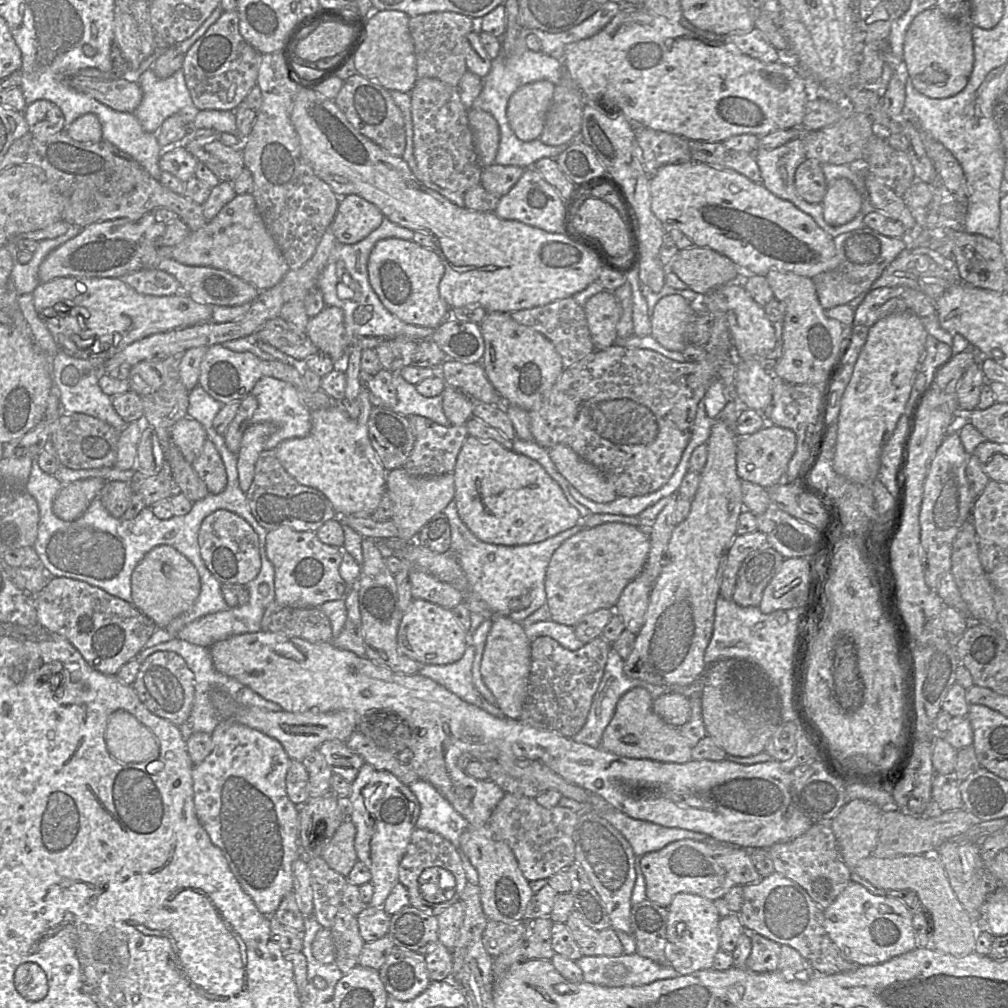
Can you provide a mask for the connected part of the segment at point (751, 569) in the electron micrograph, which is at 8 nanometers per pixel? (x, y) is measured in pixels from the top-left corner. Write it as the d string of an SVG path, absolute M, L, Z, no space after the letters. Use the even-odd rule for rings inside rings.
M771 546L750 553L737 573L732 600L742 607L759 607L764 589L777 573L784 559Z

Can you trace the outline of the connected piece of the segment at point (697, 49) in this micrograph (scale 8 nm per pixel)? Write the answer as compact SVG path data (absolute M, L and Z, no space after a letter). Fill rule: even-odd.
M644 7L619 10L600 32L590 38L567 45L561 61L570 79L582 92L587 104L594 106L610 118L617 118L619 115L622 115L635 126L644 126L657 131L663 131L687 140L723 142L732 136L741 134L753 134L762 137L778 130L802 127L802 120L808 102L804 80L800 77L797 70L789 64L783 64L778 61L775 63L761 62L742 54L733 44L710 41L687 30L680 23L649 12Z

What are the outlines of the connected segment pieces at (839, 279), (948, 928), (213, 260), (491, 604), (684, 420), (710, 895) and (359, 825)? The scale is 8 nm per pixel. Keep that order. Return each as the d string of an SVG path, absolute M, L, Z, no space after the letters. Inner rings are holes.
M864 226L863 228L840 234L833 238L838 265L830 271L812 278L817 297L824 310L848 304L864 292L868 292L884 269L907 248L902 238L890 238Z
M938 850L929 851L923 855L905 855L894 858L877 858L870 855L861 859L852 871L877 888L915 891L924 910L933 921L931 947L942 953L959 957L975 951L978 935L976 923L955 895L940 861Z
M252 194L236 195L212 220L190 234L174 246L157 247L161 258L170 258L189 266L207 266L229 272L253 285L259 291L267 290L278 284L290 270L280 248L269 233Z
M454 499L443 510L451 530L449 552L456 558L468 580L468 591L463 603L471 613L491 618L496 615L509 616L521 623L534 611L546 604L545 576L554 551L568 538L583 530L582 524L565 530L544 541L516 546L485 543L479 540L459 517ZM529 592L531 604L522 611L511 612L509 603L518 599L522 593Z
M616 344L603 350L594 350L577 363L565 368L543 399L541 406L538 409L529 411L533 439L546 449L557 444L565 444L572 448L581 459L593 465L602 473L618 496L634 497L650 494L665 485L674 473L690 440L697 405L705 396L710 384L717 379L718 371L719 360L708 352L700 361L678 362L650 349L629 348Z
M683 839L639 858L645 879L646 898L664 908L670 905L678 893L699 895L713 902L722 898L734 886L753 884L762 879L751 862L749 850L729 844L711 845Z
M364 763L351 782L352 812L348 819L356 827L354 846L357 859L370 870L374 893L369 906L382 907L393 887L399 883L398 868L420 813L418 799L395 775Z

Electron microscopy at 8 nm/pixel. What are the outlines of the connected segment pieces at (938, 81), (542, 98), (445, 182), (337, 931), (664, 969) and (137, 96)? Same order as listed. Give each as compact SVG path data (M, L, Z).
M931 7L920 14L918 14L911 22L904 40L904 50L903 50L903 62L905 65L905 70L908 75L909 80L911 81L913 87L921 94L930 97L930 98L948 98L951 96L956 95L960 91L964 89L964 87L967 85L970 75L973 70L973 64L974 64L974 52L973 52L973 41L972 41L972 35L971 35L971 28L972 23L969 17L969 21L959 21L947 18L944 16L940 10L936 7Z
M537 81L520 87L508 101L506 116L516 137L530 142L540 137L555 85Z
M418 78L411 95L413 146L417 166L431 181L443 189L464 194L480 185L483 167L478 161L473 135L468 123L467 110L462 104L458 87L450 86L436 78Z
M342 904L330 931L335 944L335 963L346 974L358 965L358 958L365 944L359 932L357 916Z
M623 954L610 956L582 956L575 961L583 972L585 982L604 987L631 987L650 984L657 980L673 979L679 976L670 965L659 965L656 962L638 954Z
M72 76L65 79L65 85L120 112L133 113L143 97L139 83L125 78L101 81L95 78Z

